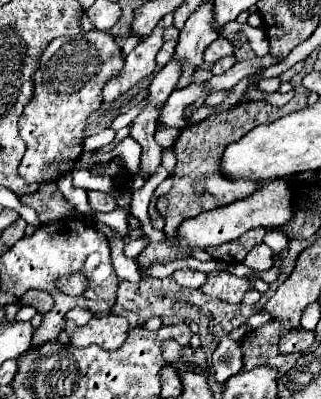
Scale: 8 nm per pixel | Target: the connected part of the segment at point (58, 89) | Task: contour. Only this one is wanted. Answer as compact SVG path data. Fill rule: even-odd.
M98 29L80 33L76 37L58 37L46 47L40 59L40 67L34 75L34 97L20 119L20 137L26 141L28 149L24 153L24 159L18 171L26 179L26 183L58 181L74 167L82 151L80 145L84 139L82 131L86 127L86 119L92 111L98 111L102 107L102 87L106 81L110 81L112 77L120 73L122 65L124 65L124 59L122 59L120 47L114 43L114 37Z

